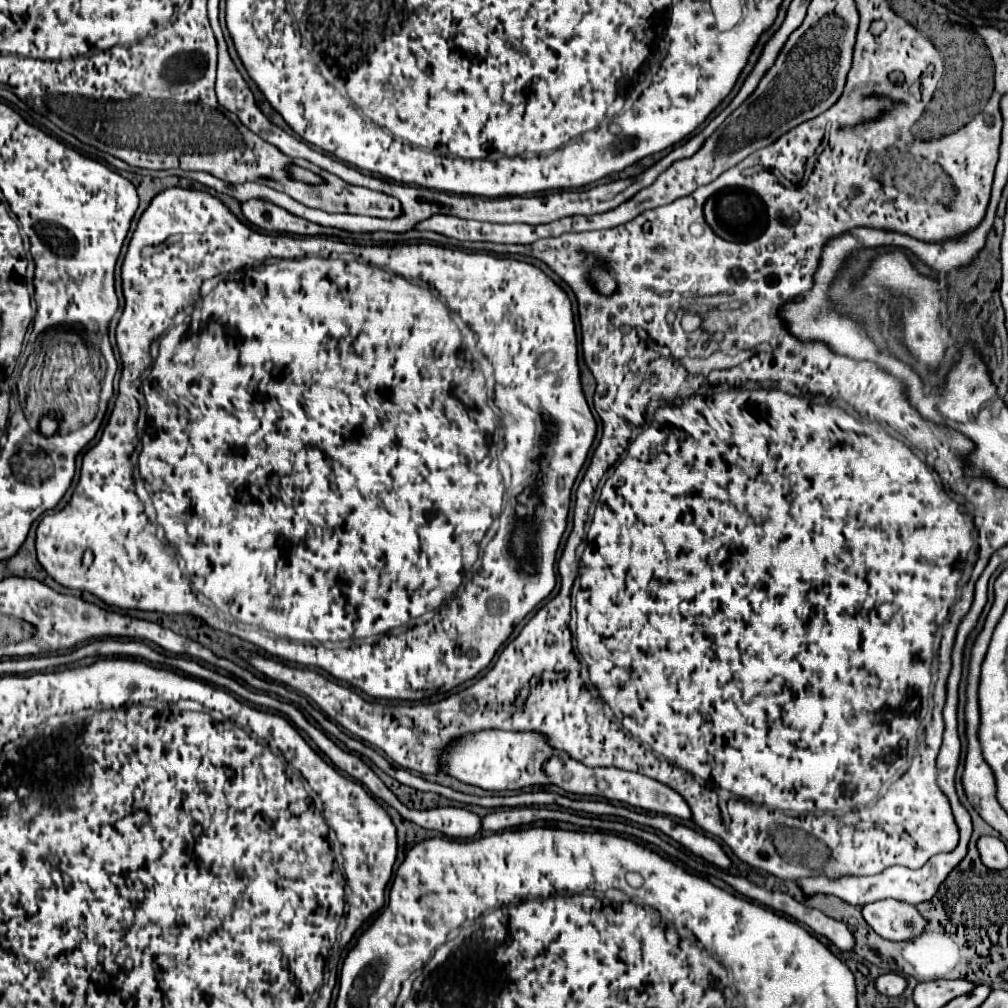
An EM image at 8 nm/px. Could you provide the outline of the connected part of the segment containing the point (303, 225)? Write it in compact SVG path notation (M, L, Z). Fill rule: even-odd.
M252 198L242 204L242 212L248 222L254 226L262 228L264 232L276 232L276 234L302 234L302 236L338 236L338 228L330 226L320 226L314 222L308 222L300 216L290 216L284 208L278 208L276 204L262 200L262 198Z

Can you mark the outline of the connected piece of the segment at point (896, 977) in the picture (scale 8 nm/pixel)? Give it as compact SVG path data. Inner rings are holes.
M894 972L884 974L884 976L880 976L880 978L876 980L878 992L882 992L882 994L886 994L886 996L900 996L900 994L906 990L906 984L908 984L906 978L900 976L900 974L894 974Z

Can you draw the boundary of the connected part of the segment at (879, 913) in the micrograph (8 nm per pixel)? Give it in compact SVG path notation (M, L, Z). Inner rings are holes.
M880 900L862 908L864 920L886 940L908 942L926 930L926 918L916 906L900 900Z

